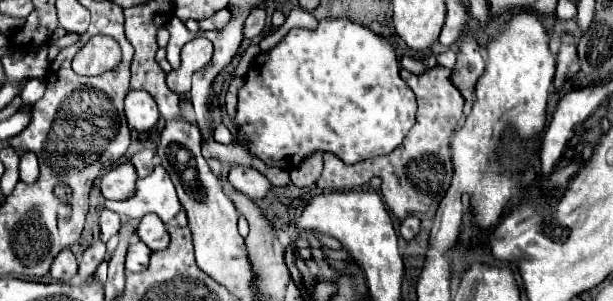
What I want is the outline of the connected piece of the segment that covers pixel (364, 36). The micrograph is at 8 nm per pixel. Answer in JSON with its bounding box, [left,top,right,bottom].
[235,19,417,169]

